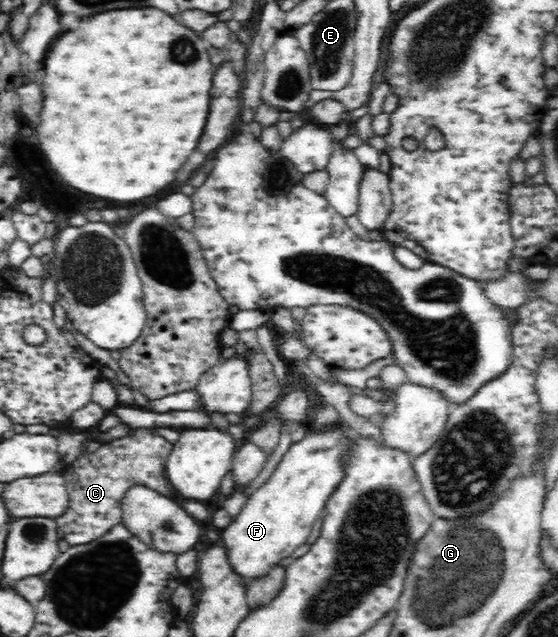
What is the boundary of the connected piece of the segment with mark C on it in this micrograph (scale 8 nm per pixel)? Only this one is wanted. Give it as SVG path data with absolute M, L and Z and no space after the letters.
M135 428L129 436L103 443L99 450L87 455L80 455L74 462L69 463L62 474L68 494L68 507L62 515L55 518L61 532L63 532L63 539L71 547L75 547L87 545L105 537L115 524L122 522L120 511L122 500L125 498L127 490L133 486L146 486L167 498L178 500L166 472L167 462L173 450L174 445L155 430Z

